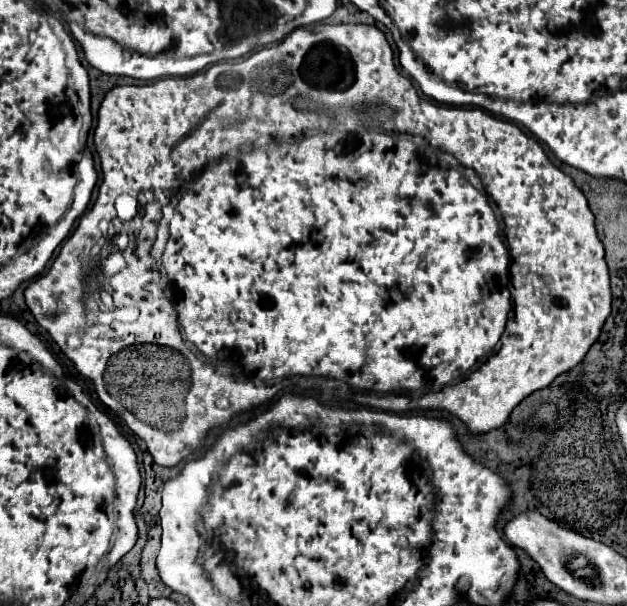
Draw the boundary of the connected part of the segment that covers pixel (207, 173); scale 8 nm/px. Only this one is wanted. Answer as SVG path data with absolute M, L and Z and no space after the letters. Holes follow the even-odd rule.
M315 25L315 27L313 27L313 29L295 29L295 31L293 31L293 33L291 33L291 35L289 35L289 37L287 37L287 39L285 39L285 41L281 41L281 43L279 43L279 45L271 45L271 47L265 47L265 49L259 49L259 51L255 51L255 53L253 53L253 55L249 55L249 57L247 57L247 59L243 59L243 61L237 61L237 63L217 63L217 65L213 65L213 67L209 67L209 69L207 69L207 71L203 71L203 73L197 73L197 75L191 75L191 77L165 77L165 79L159 79L159 81L155 81L155 83L151 83L151 85L127 85L127 87L117 87L117 89L111 89L111 91L109 91L109 93L107 93L107 95L105 95L105 99L103 99L103 103L101 103L101 107L99 107L99 119L97 119L97 127L95 127L95 137L93 137L93 141L95 141L95 147L97 147L97 153L99 153L99 157L101 157L101 171L102 171L102 175L103 175L103 182L102 182L102 183L101 183L101 187L99 187L99 193L97 193L97 201L95 201L95 203L93 203L93 205L91 205L91 209L89 209L89 211L87 211L87 213L85 213L85 215L83 215L83 217L80 217L80 221L79 221L79 222L80 222L80 223L79 223L79 224L78 224L78 225L77 225L77 227L76 227L76 230L75 230L75 232L74 232L74 233L73 233L73 235L71 235L71 236L70 236L70 237L69 237L69 238L68 238L68 239L67 239L67 240L66 240L66 242L65 242L65 244L64 244L64 245L63 245L63 246L62 246L62 248L61 248L61 251L60 251L60 253L59 253L59 255L58 255L58 257L57 257L57 258L56 258L56 259L55 259L55 261L53 261L53 265L51 265L51 269L49 269L49 271L47 271L47 273L45 273L45 275L41 275L41 277L39 277L39 279L35 279L35 281L31 281L31 283L29 283L29 287L27 287L27 289L25 289L25 301L27 301L27 307L29 307L29 311L31 311L31 313L33 313L33 317L35 317L35 319L37 319L37 323L39 323L39 325L41 325L41 327L45 327L45 329L47 329L47 331L48 331L48 332L49 332L49 335L50 335L50 336L51 336L51 337L57 337L57 335L63 335L63 339L59 339L59 343L57 343L57 345L59 345L59 347L61 347L61 351L63 351L63 353L65 353L65 355L67 355L67 357L69 357L69 359L71 359L71 361L73 361L73 363L75 363L75 367L77 367L77 371L79 371L79 373L81 373L81 375L85 375L85 377L89 377L89 379L93 379L93 381L95 381L95 389L97 389L97 395L99 395L99 399L101 399L101 401L103 401L103 403L105 403L105 405L107 405L107 407L109 407L109 409L113 409L113 411L115 411L115 413L117 413L117 415L119 415L119 417L121 417L121 419L123 419L123 421L125 421L125 425L127 425L127 427L129 427L129 429L131 429L131 431L133 431L133 433L135 433L135 435L137 435L137 437L141 437L141 439L143 439L143 441L145 441L145 443L147 443L147 449L149 449L149 453L151 453L151 455L153 455L153 461L155 461L155 463L157 463L157 465L161 465L161 467L175 467L175 465L177 465L177 463L181 463L181 461L183 461L183 459L185 459L185 458L186 458L186 457L187 457L187 456L189 456L189 455L191 455L191 454L193 454L193 453L194 453L194 452L195 452L195 451L196 451L196 449L198 449L198 448L200 448L200 447L202 447L202 445L203 445L203 441L205 441L205 437L207 437L207 433L209 433L209 431L211 431L211 429L215 429L215 427L221 427L221 425L227 425L227 423L229 423L229 421L231 421L231 419L233 419L233 417L235 417L235 415L239 415L239 413L249 413L249 411L251 411L251 405L253 405L253 403L255 403L255 405L253 405L253 407L263 407L263 405L267 405L267 403L271 403L271 401L273 401L273 399L275 399L275 397L277 397L277 393L287 393L287 391L291 391L291 393L305 393L305 395L307 395L307 393L311 393L311 395L313 395L313 393L317 393L317 397L319 397L319 399L321 399L321 401L325 401L325 403L331 403L331 405L335 405L335 403L341 403L341 401L343 401L343 399L350 399L350 400L353 400L353 401L354 401L354 402L355 402L355 403L357 403L357 404L358 404L358 405L360 405L360 406L371 406L371 407L375 407L375 408L380 408L380 409L384 409L384 410L391 410L391 411L399 411L399 413L405 413L405 412L407 412L407 411L410 411L410 410L411 410L411 411L441 411L441 413L445 413L445 415L451 415L451 417L457 417L457 419L459 419L459 421L461 421L461 423L463 423L463 425L465 425L465 427L467 427L467 431L469 431L469 433L487 433L487 431L491 431L491 429L497 429L497 427L501 427L501 425L503 425L503 423L505 423L505 421L507 421L507 419L509 419L509 415L511 415L511 411L513 411L513 409L515 409L515 407L517 407L517 405L519 405L519 403L521 403L521 401L523 401L523 399L521 399L521 397L525 397L525 395L529 395L529 393L533 393L533 391L537 391L537 389L543 389L543 387L547 387L547 385L549 385L549 383L551 383L551 381L553 381L553 379L555 379L555 377L559 377L559 375L561 375L561 373L567 373L567 371L571 371L571 369L573 369L573 367L575 367L575 365L579 365L579 363L581 363L581 361L583 361L583 357L585 357L585 355L587 355L587 351L589 351L589 349L591 349L591 345L593 345L593 343L595 343L595 341L597 341L597 337L599 337L599 333L601 333L601 327L603 327L603 323L605 323L605 319L607 319L607 317L609 317L609 313L611 313L611 287L609 287L609 271L607 271L607 267L605 267L605 259L603 259L603 245L601 245L601 241L599 241L599 237L597 237L597 231L595 231L595 221L593 221L593 213L591 213L591 211L589 211L589 207L587 207L587 203L585 203L585 197L583 197L583 193L581 193L581 191L579 191L579 189L577 189L577 187L575 187L575 183L573 183L573 179L571 179L571 177L569 177L569 175L565 175L565 173L563 173L563 171L559 171L559 169L557 169L557 167L555 167L555 165L553 165L553 163L551 163L551 161L549 161L549 157L547 157L547 155L545 155L545 153L543 153L543 147L541 147L541 145L539 145L539 141L537 141L537 139L533 139L533 137L529 137L529 135L525 135L525 133L523 133L523 131L521 131L521 129L519 129L519 127L517 127L517 125L515 125L515 123L511 123L511 121L505 121L505 119L499 119L499 117L493 117L493 115L489 115L489 113L485 113L485 111L481 111L481 109L465 109L465 107L447 107L447 105L435 105L435 103L431 103L431 101L425 101L425 99L421 99L421 97L419 97L419 95L417 95L417 91L415 91L415 87L413 87L413 85L411 85L411 81L409 81L409 79L405 79L405 77L403 77L403 75L399 75L399 71L397 71L397 69L395 69L395 61L393 61L393 49L391 49L391 47L389 47L389 43L387 43L387 39L385 39L385 35L383 35L383 31L379 31L379 29L377 29L377 27L375 27L375 25ZM349 117L353 117L353 125L359 125L359 127L363 127L363 131L353 131L353 133L341 133L341 131L333 131L333 133L315 133L315 135L309 135L309 137L297 137L297 141L281 141L281 145L265 145L265 149L261 149L261 147L257 147L257 149L253 149L253 147L249 147L249 145L253 145L253 141L257 141L257 139L259 139L259 137L261 137L261 135L271 135L271 137L275 137L275 139L291 139L291 137L295 137L295 135L299 135L299 133L303 133L303 131L327 131L327 129L333 129L333 127L339 127L339 125L343 125L343 123L345 123L345 121L349 121ZM233 147L239 147L239 149L241 149L241 151L239 151L239 153L231 153L231 155L225 155L225 153L229 153L229 151L231 151L231 149L233 149ZM179 177L183 177L183 179L185 179L185 181L189 181L189 177L191 177L191 179L193 179L193 181L189 181L189 183L187 183L187 185L185 185L185 191L183 191L183 193L181 193L181 197L179 197L179 203L178 203L178 200L177 200L177 198L174 198L174 199L173 199L173 200L172 200L172 201L171 201L171 202L170 202L170 203L169 203L169 199L171 199L171 195L173 195L173 193L175 193L175 191L177 191L177 189L179 189ZM123 193L127 193L127 195L131 195L131 197L135 197L135 199L137 199L137 201L139 201L139 203L141 203L141 205L145 205L145 203L146 203L146 205L165 205L165 203L169 203L169 204L168 204L168 205L166 205L166 206L164 206L164 207L163 207L163 208L162 208L162 209L161 209L161 211L162 211L162 218L161 218L161 220L160 220L160 222L159 222L159 225L160 225L160 226L159 226L159 227L158 227L158 230L157 230L157 235L156 235L156 238L155 238L155 240L154 240L154 241L155 241L155 242L154 242L154 244L153 244L153 247L152 247L152 249L151 249L151 252L150 252L150 255L151 255L151 257L152 257L152 258L153 258L153 259L154 259L154 260L155 260L155 261L156 261L156 264L157 264L157 265L158 265L158 266L157 266L157 268L158 268L158 269L159 269L159 271L160 271L160 272L161 272L161 273L162 273L162 274L161 274L161 279L160 279L160 281L168 281L168 280L167 280L167 277L169 277L169 281L171 281L171 285L173 285L173 287L175 287L175 289L177 289L177 291L181 291L181 293L175 293L175 295L177 295L177 297L171 297L171 301L173 301L173 303L175 303L175 309L173 309L173 305L171 305L171 303L169 303L169 301L167 301L167 299L165 299L165 295L163 295L163 291L161 291L161 287L159 287L159 285L157 285L157 279L159 279L159 273L157 273L157 271L155 271L155 265L153 265L153 259L151 259L151 257L149 257L149 247L151 247L151 245L147 245L147 243L145 243L145 241L147 241L147 239L145 239L145 233L149 233L149 231L147 231L147 229L145 229L145 227L141 227L141 225L139 225L139 227L137 227L137 231L129 231L129 235L131 235L131 243L129 243L129 249L125 249L125 251L123 251L123 257L125 257L125 259L127 259L127 261L129 261L129 265L127 265L127 267L125 267L125 293L121 293L121 301L125 301L125 305L135 305L135 307L139 307L139 319L137 319L137 321L133 321L133 323L121 323L121 321L119 321L119 323L113 323L113 325L111 325L111 327L113 327L113 333L107 333L107 335L101 335L101 334L99 334L99 332L98 332L98 331L97 331L97 330L98 330L98 328L96 328L96 327L95 327L95 326L93 326L93 325L91 325L91 326L89 326L89 327L88 327L88 328L86 328L86 329L82 329L82 330L81 330L81 317L83 317L83 314L85 314L85 307L84 307L84 291L83 291L83 287L82 287L82 282L81 282L81 276L82 276L82 266L81 266L81 253L82 253L82 252L84 252L84 251L91 251L91 250L92 250L92 248L93 248L93 247L94 247L94 246L95 246L95 244L96 244L96 242L97 242L97 241L98 241L98 240L99 240L99 239L101 239L101 238L102 238L102 237L103 237L103 236L104 236L104 233L103 233L103 232L101 232L101 230L99 230L99 227L98 227L98 225L99 225L99 223L100 223L100 222L101 222L101 221L105 221L105 222L108 222L108 223L109 223L109 222L111 222L111 220L113 220L113 219L115 219L115 218L116 218L116 217L117 217L117 215L115 215L115 207L113 207L113 205L115 205L115 199L117 199L117 197L119 197L119 195L123 195ZM511 319L513 319L513 323L511 323L511 327L509 327L509 335L507 335L507 341L505 341L505 345L501 345L501 349L499 349L499 353L497 353L497 355L495 355L495 357L491 357L491 359L489 359L489 361L487 361L487 363L485 363L485 365L481 365L481 367L479 367L479 369L477 369L477 371L475 371L475 373L471 373L471 369L473 369L473 365L477 365L477 361L485 361L485 357L489 357L489 353L493 353L493 345L497 345L497 341L499 341L499 339L501 339L501 335L503 335L503 331L505 331L505 325L507 325L507 322L508 322L508 321L509 321L509 320L511 320ZM179 327L181 327L181 329L183 329L183 337L185 337L185 341L189 341L189 343L191 343L191 345L193 345L193 347L195 347L195 349L197 349L197 351L199 351L199 353L201 353L201 355L203 355L203 357L207 357L207 361L209 361L209 359L211 359L211 361L209 361L209 363L211 363L211 365L215 365L215 367L217 367L217 369L221 369L221 373L227 373L227 369L231 369L231 371L235 371L235 375L237 375L237 377L243 377L243 379L251 379L251 381L273 381L273 379L285 379L285 377L291 377L291 375L317 375L317 377L307 377L307 381L305 381L305 383L303 383L303 379L305 379L305 377L291 377L291 379L285 379L285 381L279 381L279 383L275 383L275 385L271 385L271 387L255 387L255 385L253 385L253 383L243 383L243 381L241 381L241 379L233 379L233 377L229 377L229 375L221 375L221 373L217 373L217 371L215 371L215 369L213 369L213 367L211 367L211 365L207 365L207 363L205 363L205 361L201 361L201 359L199 359L199 357L197 357L197 353L195 353L195 349L193 349L193 347L191 347L191 345L189 345L189 343L183 343L183 351L181 351L181 331L179 331ZM70 333L78 333L78 334L80 334L80 336L81 336L81 339L83 339L83 345L81 345L81 347L79 347L79 349L69 349L69 347L67 347L67 345L65 345L65 335L69 335L69 334L70 334ZM187 359L189 359L189 365L193 365L193 385L191 385L191 387L189 387L189 393L187 393Z

